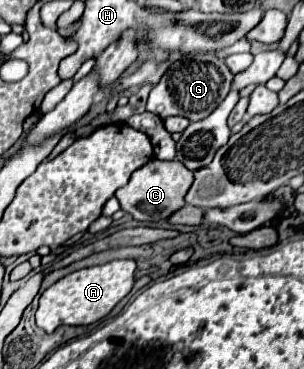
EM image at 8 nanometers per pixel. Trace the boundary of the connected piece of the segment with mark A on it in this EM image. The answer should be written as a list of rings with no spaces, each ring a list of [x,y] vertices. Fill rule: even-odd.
[[[124,259],[80,269],[62,277],[58,283],[48,287],[40,295],[36,325],[46,333],[52,333],[58,325],[90,325],[104,319],[116,307],[116,303],[132,291],[134,271],[136,271],[136,261]]]

